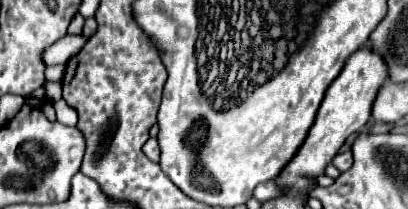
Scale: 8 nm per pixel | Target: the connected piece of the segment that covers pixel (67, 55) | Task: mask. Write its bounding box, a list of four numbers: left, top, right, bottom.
[42,34,86,66]

